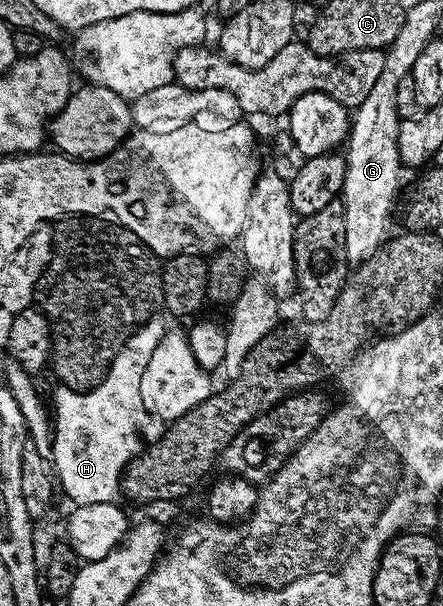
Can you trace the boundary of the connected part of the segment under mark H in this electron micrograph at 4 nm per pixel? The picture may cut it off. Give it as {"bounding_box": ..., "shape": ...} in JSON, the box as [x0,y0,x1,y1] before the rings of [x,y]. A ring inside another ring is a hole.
{"bounding_box":[50,321,166,506],"shape":[[[156,321],[145,322],[129,336],[124,349],[113,360],[107,376],[93,390],[77,392],[63,388],[57,389],[50,461],[54,467],[55,477],[58,479],[59,489],[65,490],[73,498],[73,503],[85,506],[99,502],[116,502],[121,497],[120,477],[123,476],[129,462],[142,449],[140,434],[136,431],[136,421],[139,420],[140,414],[142,415],[140,404],[142,372],[146,372],[146,364],[150,364],[150,356],[154,356],[154,348],[158,348],[158,344],[166,333],[166,326]]]}

